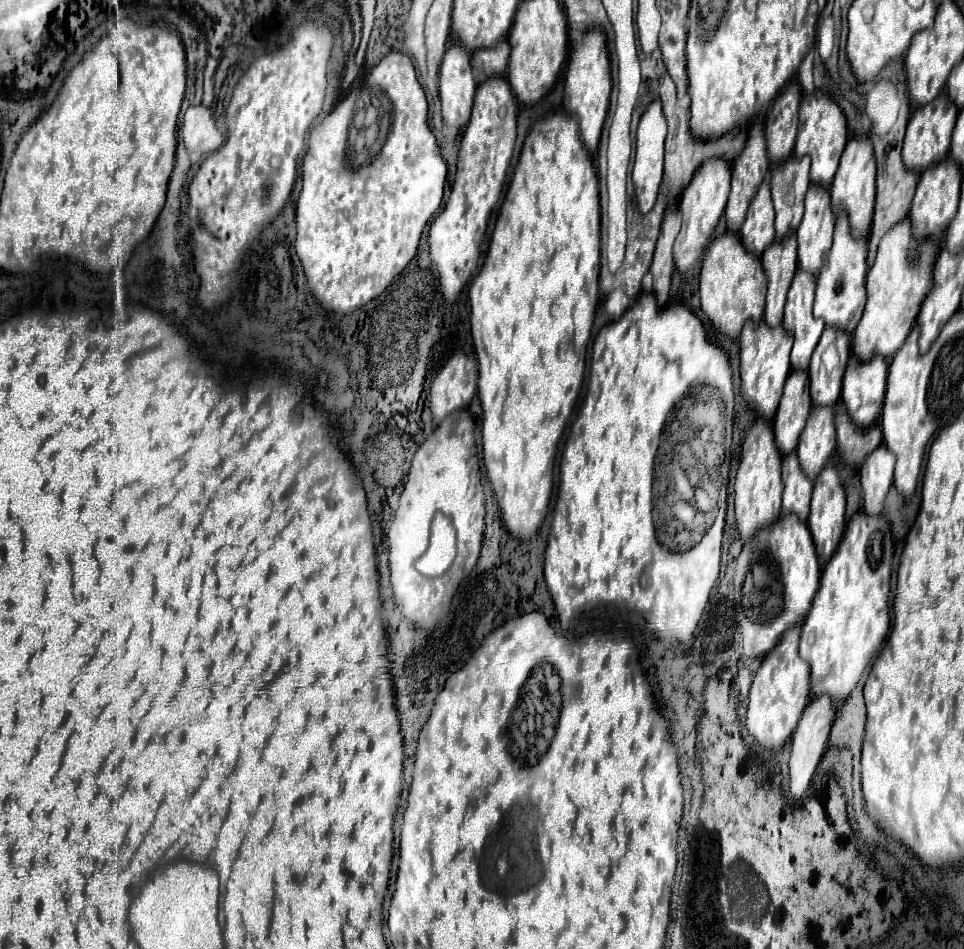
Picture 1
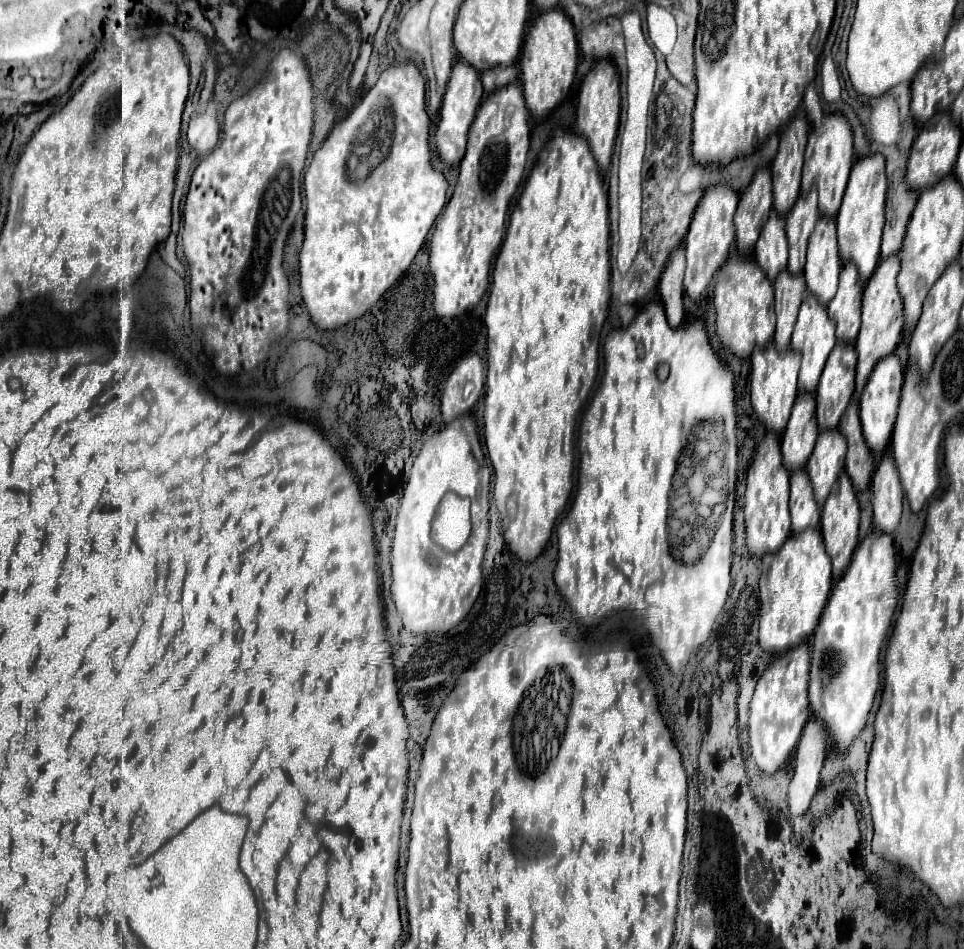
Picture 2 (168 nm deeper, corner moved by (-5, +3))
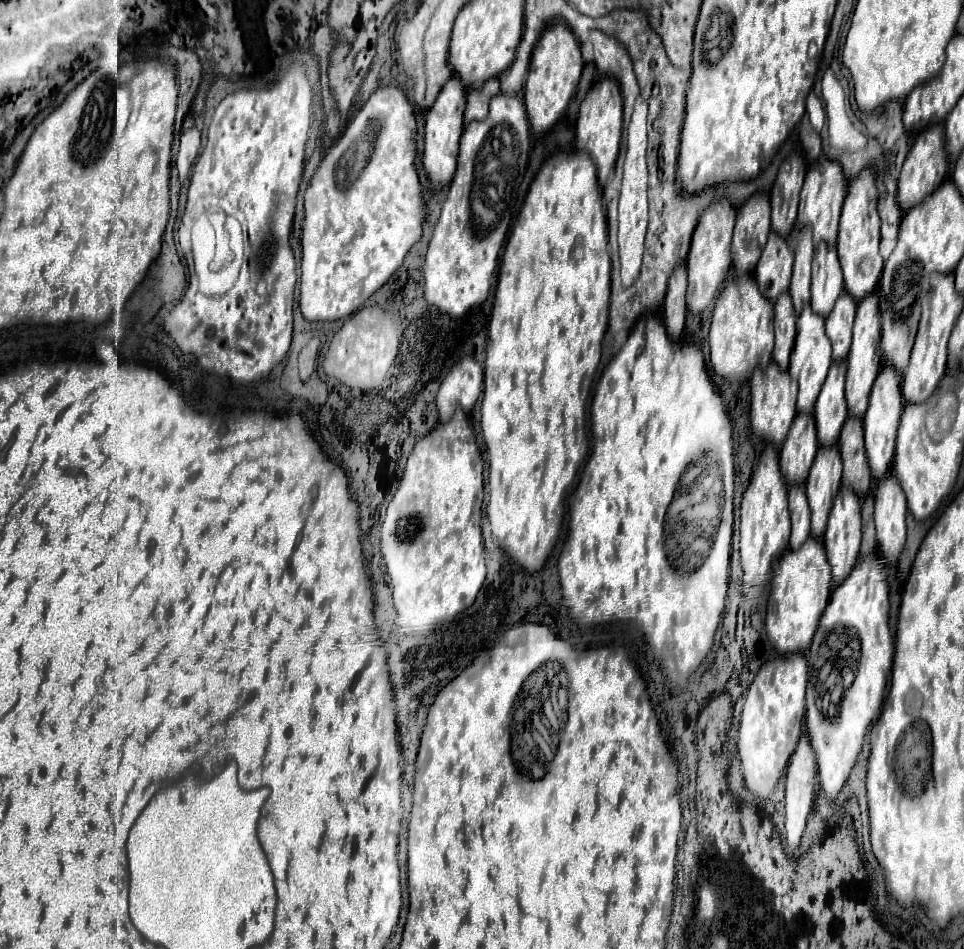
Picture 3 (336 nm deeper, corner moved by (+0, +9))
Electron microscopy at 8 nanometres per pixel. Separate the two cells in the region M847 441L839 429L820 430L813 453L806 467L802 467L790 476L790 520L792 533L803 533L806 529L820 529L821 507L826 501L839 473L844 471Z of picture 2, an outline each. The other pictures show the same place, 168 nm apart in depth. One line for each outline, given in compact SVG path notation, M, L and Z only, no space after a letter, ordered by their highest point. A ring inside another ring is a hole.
M839 429L820 430L806 464L816 502L822 507L839 473L844 471L847 441Z
M806 467L790 476L790 500L788 502L792 533L806 529L820 529L821 507L816 502L813 485Z

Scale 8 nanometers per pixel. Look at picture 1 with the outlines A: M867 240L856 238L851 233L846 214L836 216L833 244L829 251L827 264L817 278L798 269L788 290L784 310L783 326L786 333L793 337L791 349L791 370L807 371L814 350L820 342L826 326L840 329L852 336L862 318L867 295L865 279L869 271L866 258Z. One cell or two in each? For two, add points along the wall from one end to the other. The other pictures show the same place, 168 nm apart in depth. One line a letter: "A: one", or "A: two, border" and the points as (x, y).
A: two, border (816, 278), (812, 313), (826, 325)

